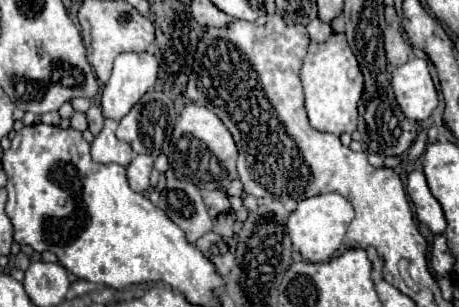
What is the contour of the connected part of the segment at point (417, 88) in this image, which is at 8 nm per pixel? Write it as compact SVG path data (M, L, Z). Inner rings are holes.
M413 58L407 64L399 66L393 74L393 88L397 102L409 120L427 120L439 104L427 60Z

